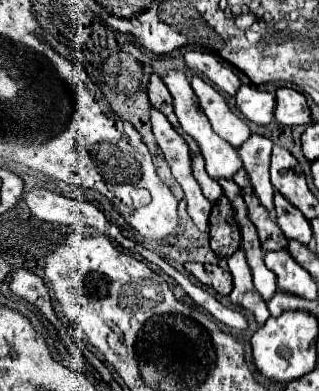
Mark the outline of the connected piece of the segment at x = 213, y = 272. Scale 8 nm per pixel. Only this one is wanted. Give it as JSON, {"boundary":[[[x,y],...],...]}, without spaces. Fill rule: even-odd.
{"boundary":[[[186,263],[184,269],[192,273],[200,283],[212,287],[220,295],[230,295],[232,291],[232,275],[218,267],[218,265],[206,265],[206,263]]]}

